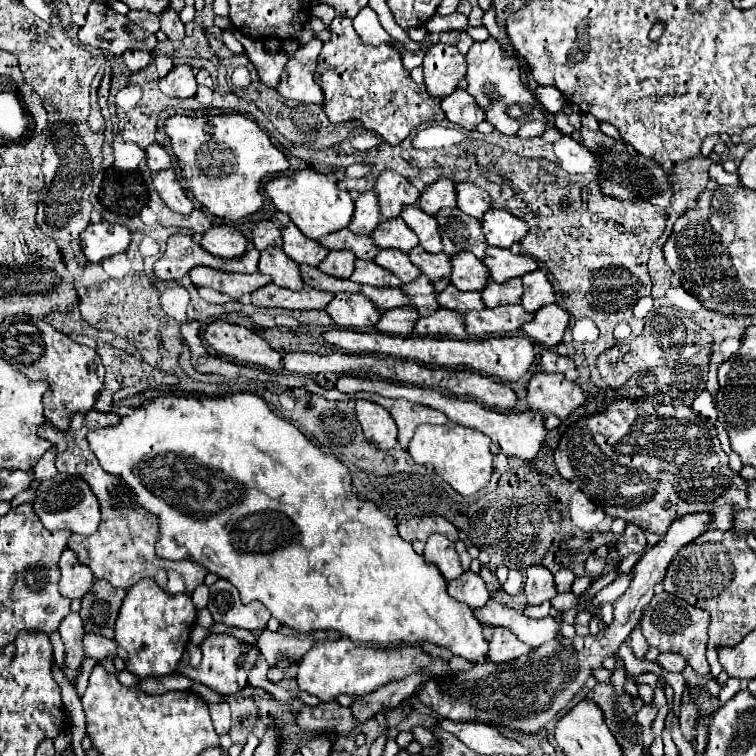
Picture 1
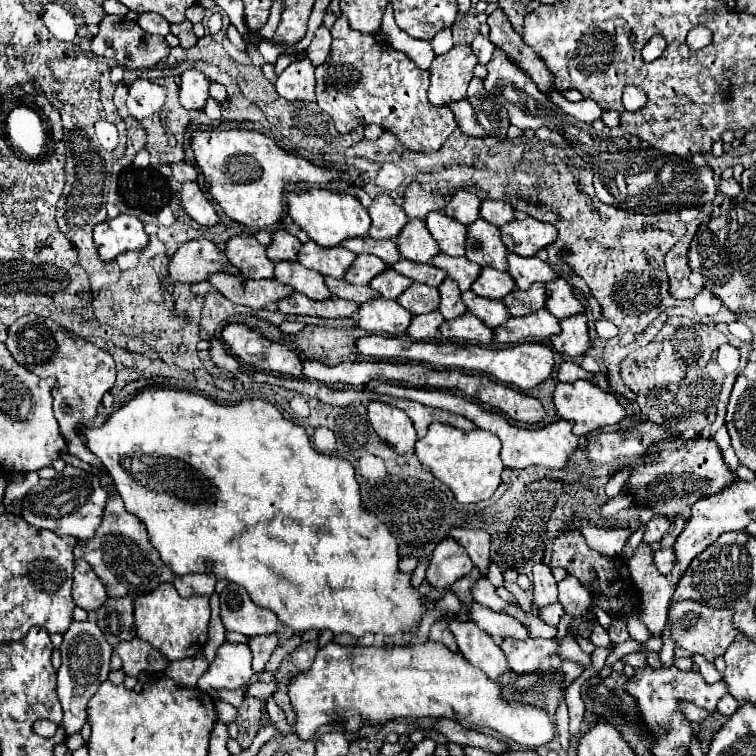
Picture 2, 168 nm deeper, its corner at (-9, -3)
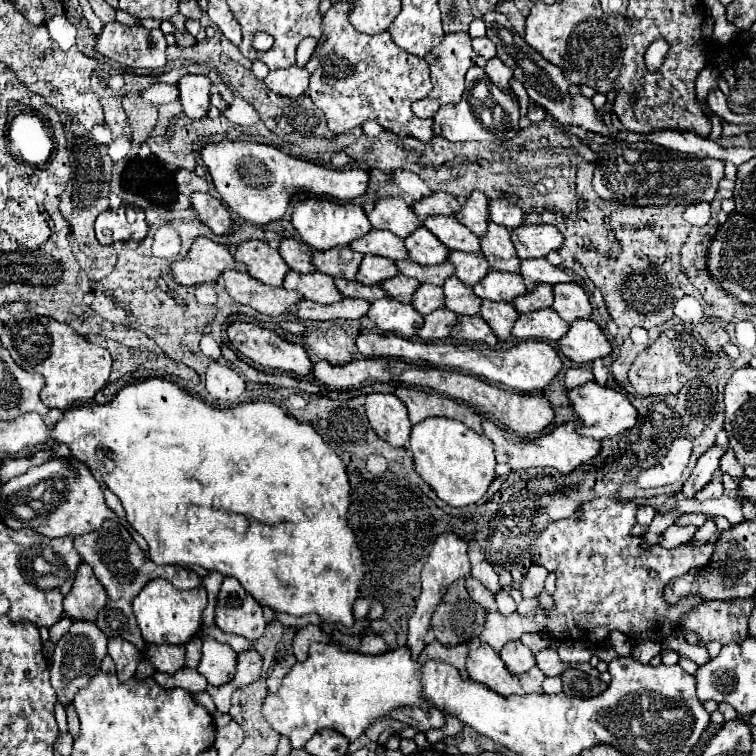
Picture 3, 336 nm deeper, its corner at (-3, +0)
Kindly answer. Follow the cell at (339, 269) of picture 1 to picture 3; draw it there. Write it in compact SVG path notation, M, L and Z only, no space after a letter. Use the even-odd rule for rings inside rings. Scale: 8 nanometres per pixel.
M366 254L362 264L360 264L360 272L356 274L356 280L360 284L382 284L388 278L394 278L398 274L398 268L392 260L382 258L382 256L372 256Z

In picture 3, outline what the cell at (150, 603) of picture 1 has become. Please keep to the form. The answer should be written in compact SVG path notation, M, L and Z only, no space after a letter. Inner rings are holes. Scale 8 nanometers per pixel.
M164 578L150 580L132 602L134 616L142 630L142 638L148 644L188 644L202 626L202 610L206 608L206 590L178 590Z

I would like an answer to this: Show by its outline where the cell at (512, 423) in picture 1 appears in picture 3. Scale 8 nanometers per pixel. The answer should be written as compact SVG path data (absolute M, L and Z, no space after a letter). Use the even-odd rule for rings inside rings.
M482 420L482 426L484 426L484 436L490 438L492 444L494 444L496 462L508 464L512 470L522 470L522 468L532 468L532 466L552 466L552 468L556 468L562 474L570 474L578 466L582 466L582 464L590 462L594 456L598 456L600 454L600 448L602 448L602 442L600 440L586 438L586 436L580 436L576 432L582 426L580 420L562 424L556 430L552 430L550 434L538 436L538 438L522 438L522 436L516 436L514 432L508 432L508 430L498 428L490 420Z

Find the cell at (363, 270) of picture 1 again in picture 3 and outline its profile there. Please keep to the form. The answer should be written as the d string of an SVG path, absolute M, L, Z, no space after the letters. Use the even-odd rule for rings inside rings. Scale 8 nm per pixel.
M398 274L396 278L386 280L382 284L382 288L388 292L390 298L396 298L398 302L404 302L404 304L412 304L412 298L414 298L414 292L418 290L418 286L420 286L418 280L412 280L402 274Z

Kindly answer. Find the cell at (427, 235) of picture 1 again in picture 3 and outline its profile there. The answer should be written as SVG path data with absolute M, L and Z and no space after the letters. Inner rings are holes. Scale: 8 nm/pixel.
M428 216L424 226L450 250L464 250L464 252L478 252L480 238L472 234L466 226L462 226L454 216Z

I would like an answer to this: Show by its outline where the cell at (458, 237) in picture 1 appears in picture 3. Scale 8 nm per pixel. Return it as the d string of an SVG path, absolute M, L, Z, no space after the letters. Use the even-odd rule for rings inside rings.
M490 222L488 234L480 238L480 244L482 244L482 252L488 258L492 270L514 272L514 274L520 272L520 258L512 244L510 230Z

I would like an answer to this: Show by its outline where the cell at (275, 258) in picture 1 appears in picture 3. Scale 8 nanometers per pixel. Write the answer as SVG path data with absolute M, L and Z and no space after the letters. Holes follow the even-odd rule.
M294 270L288 272L284 278L286 290L298 290L304 294L306 300L320 302L320 304L334 304L342 300L340 290L334 284L334 278L322 272L310 272L310 274L298 274Z

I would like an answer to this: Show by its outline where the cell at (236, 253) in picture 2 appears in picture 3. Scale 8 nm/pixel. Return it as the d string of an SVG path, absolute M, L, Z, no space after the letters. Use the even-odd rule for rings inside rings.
M248 240L240 244L234 252L234 258L248 266L250 276L270 286L282 286L284 276L290 270L278 250L262 240Z

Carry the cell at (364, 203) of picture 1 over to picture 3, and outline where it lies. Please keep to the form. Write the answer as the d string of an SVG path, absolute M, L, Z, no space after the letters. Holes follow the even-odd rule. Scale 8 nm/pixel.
M380 198L374 210L368 214L372 228L388 230L400 238L408 238L416 228L422 226L412 206L404 198Z

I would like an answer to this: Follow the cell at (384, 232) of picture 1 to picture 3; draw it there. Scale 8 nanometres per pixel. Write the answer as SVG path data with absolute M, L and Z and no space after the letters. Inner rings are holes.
M418 228L416 232L412 232L412 236L408 236L404 240L408 252L410 252L410 260L418 262L418 264L442 264L448 258L448 248L428 230L428 228Z

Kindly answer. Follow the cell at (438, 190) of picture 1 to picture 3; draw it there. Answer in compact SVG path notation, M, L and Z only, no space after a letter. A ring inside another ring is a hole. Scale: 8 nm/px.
M472 192L464 208L456 214L456 220L472 230L476 236L484 236L488 230L488 198L482 192Z

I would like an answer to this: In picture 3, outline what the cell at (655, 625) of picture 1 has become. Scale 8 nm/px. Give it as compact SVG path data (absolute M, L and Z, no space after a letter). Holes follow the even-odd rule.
M706 600L684 614L682 628L694 630L702 644L712 640L720 644L744 642L748 638L748 616L752 608L754 600Z

